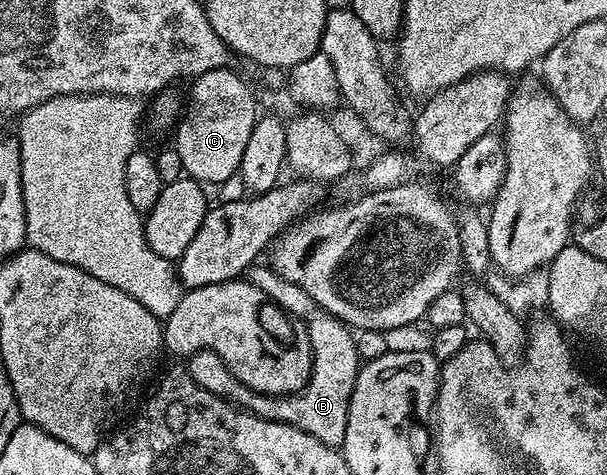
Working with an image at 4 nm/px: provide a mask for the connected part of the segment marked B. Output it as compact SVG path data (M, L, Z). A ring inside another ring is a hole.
M314 314L308 317L307 327L313 351L313 369L309 381L298 392L293 392L289 396L268 396L265 392L256 392L254 388L248 388L242 380L235 378L235 374L231 374L231 370L219 358L219 354L206 348L188 357L187 370L191 378L199 382L199 386L203 386L203 390L211 390L211 394L230 400L232 404L245 409L246 412L295 426L319 438L319 442L324 444L344 445L349 417L349 399L363 357L357 353L357 344L353 341L354 333L349 325L344 324L336 316Z

